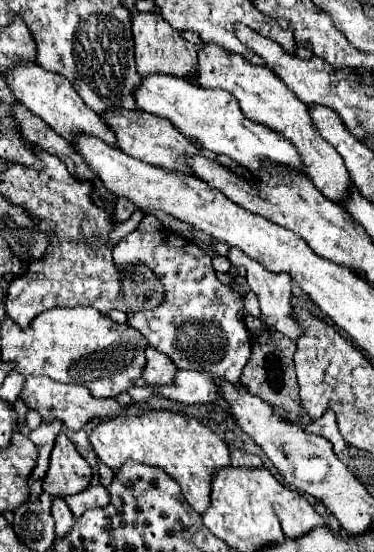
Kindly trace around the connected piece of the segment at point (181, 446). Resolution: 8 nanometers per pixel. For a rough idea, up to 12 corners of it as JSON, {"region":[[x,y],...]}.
{"region":[[166,410],[100,420],[98,458],[162,468],[198,514],[228,446]]}

